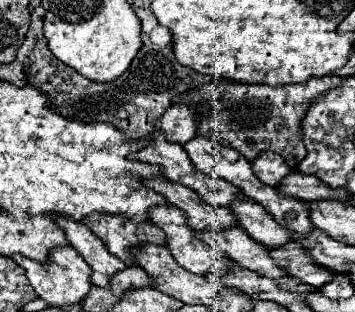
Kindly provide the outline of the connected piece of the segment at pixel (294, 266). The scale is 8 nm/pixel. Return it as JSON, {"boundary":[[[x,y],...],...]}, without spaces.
{"boundary":[[[292,241],[268,249],[268,255],[274,259],[274,263],[280,269],[284,269],[290,277],[296,277],[304,285],[322,287],[336,275],[336,273],[328,273],[324,267],[316,267],[312,259],[308,259],[308,251],[304,251],[298,243]]]}

